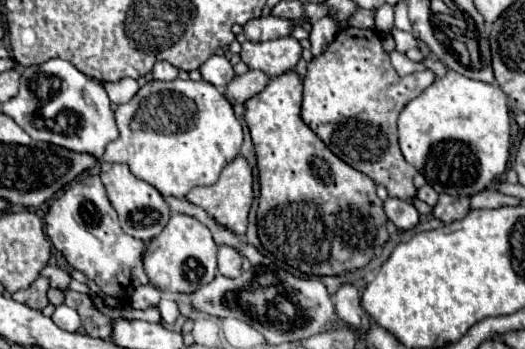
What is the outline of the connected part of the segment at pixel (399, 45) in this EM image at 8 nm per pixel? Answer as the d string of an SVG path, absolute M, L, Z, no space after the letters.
M393 27L393 29L391 29L391 37L395 39L395 49L397 49L399 53L405 53L405 51L409 51L409 49L415 49L415 47L419 47L417 39L413 37L413 33L399 31L397 27Z

